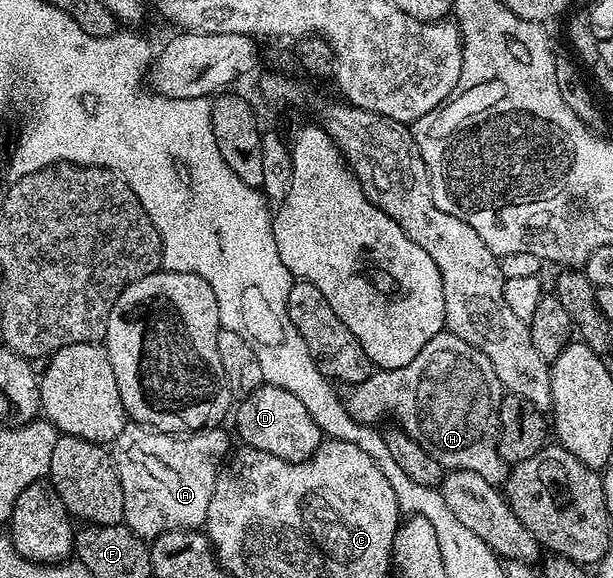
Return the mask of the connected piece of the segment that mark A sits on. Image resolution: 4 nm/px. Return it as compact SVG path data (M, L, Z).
M128 425L114 438L112 458L120 477L120 489L124 489L124 522L141 539L152 541L165 531L193 531L205 524L216 477L231 450L230 439L222 430L221 426L216 426L181 435L169 435L152 427Z

